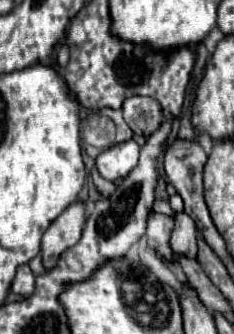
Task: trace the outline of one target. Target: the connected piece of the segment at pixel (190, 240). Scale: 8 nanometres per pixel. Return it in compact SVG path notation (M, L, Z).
M176 213L174 215L174 231L172 231L172 251L174 253L184 253L188 257L196 257L198 251L198 239L196 239L196 225L186 213Z

